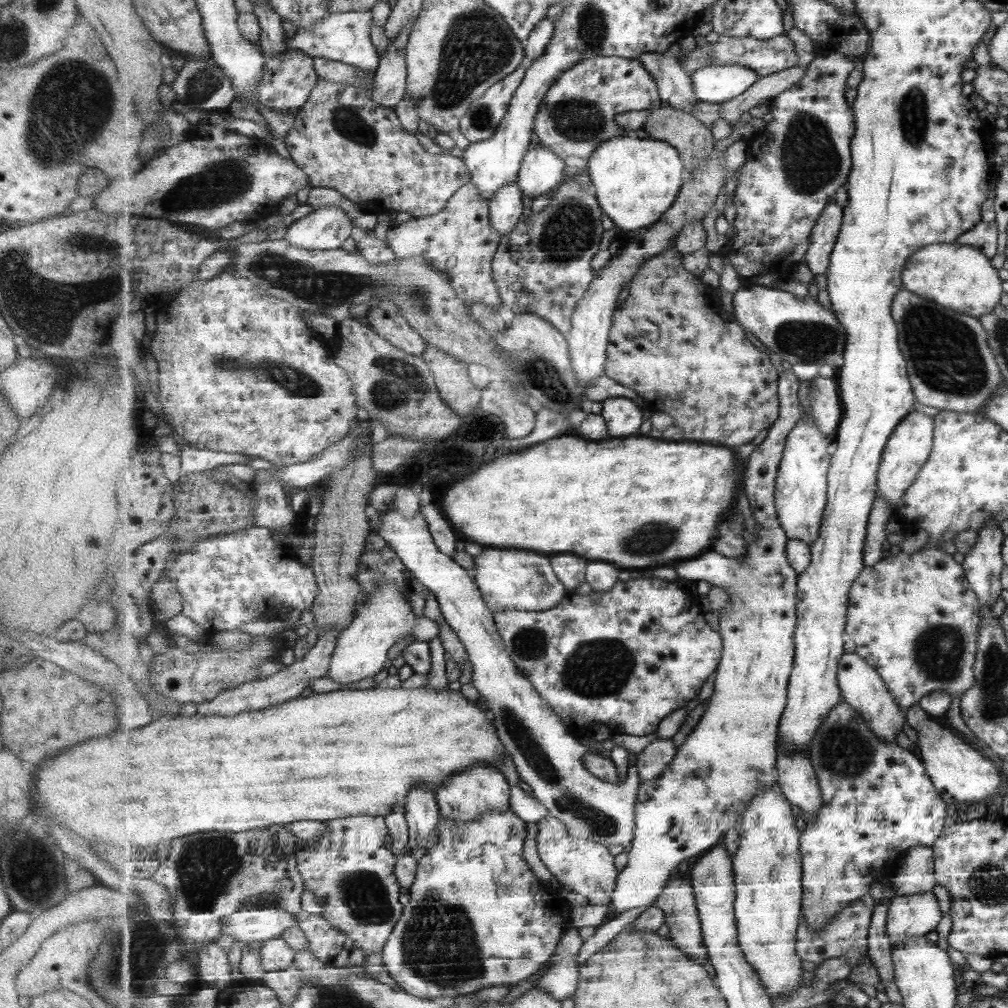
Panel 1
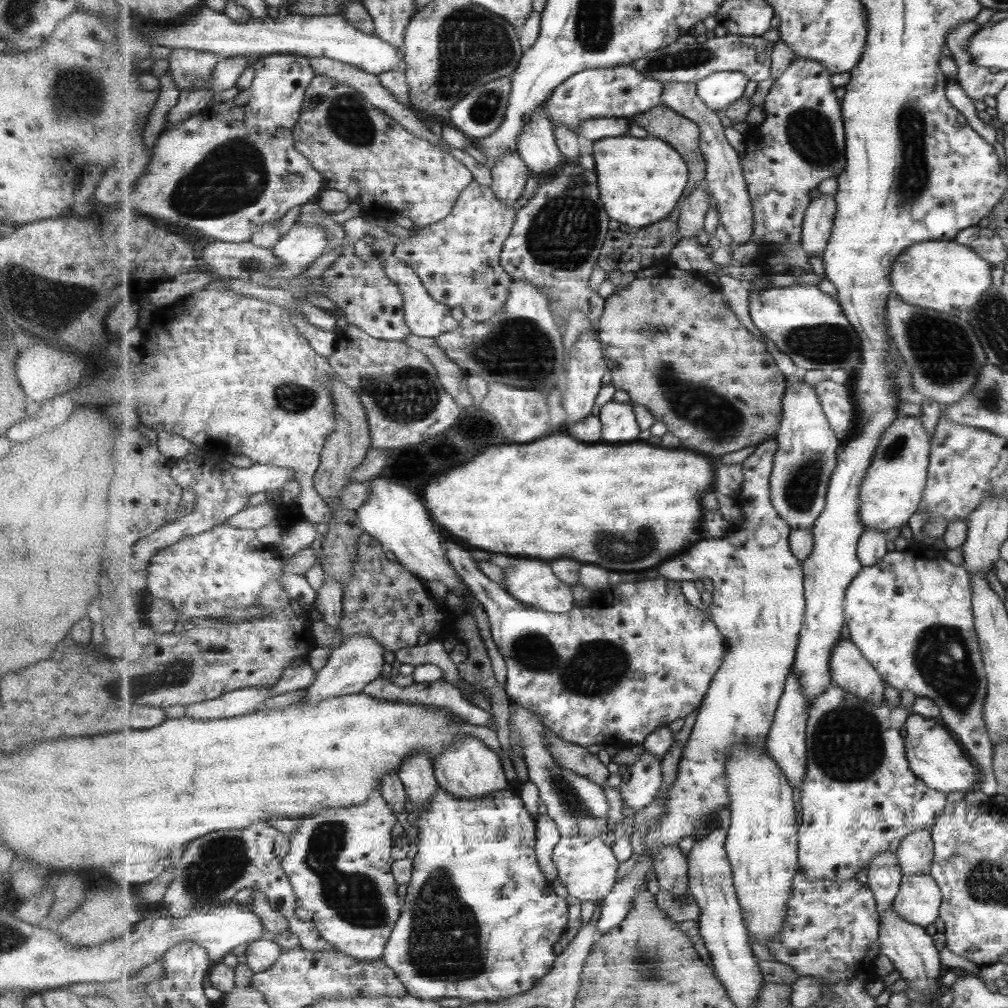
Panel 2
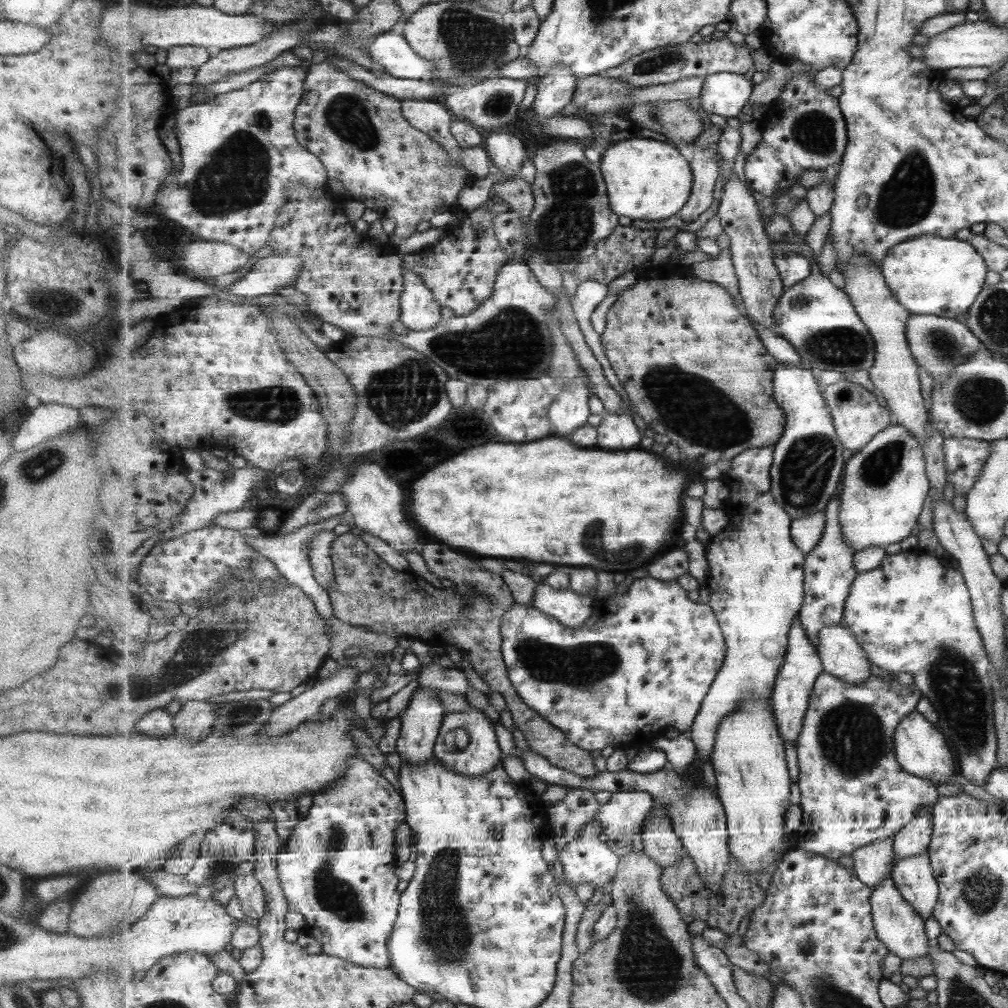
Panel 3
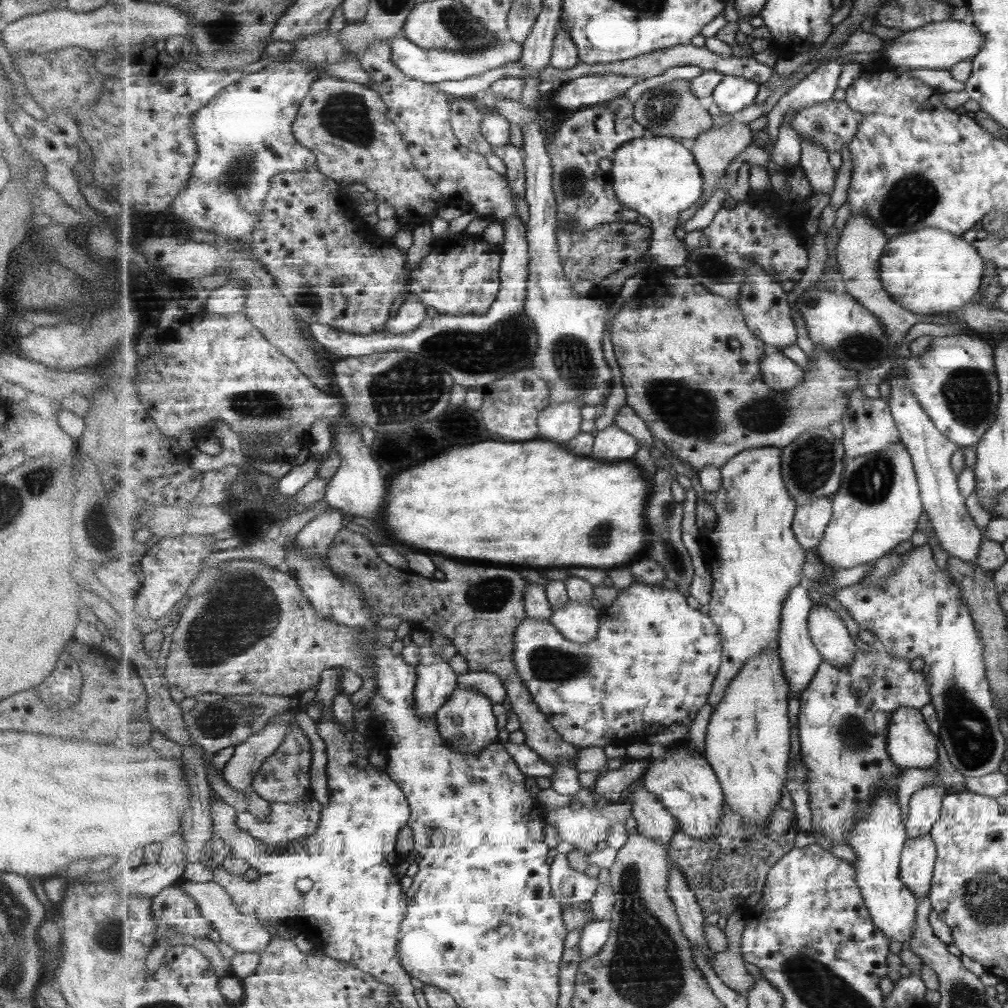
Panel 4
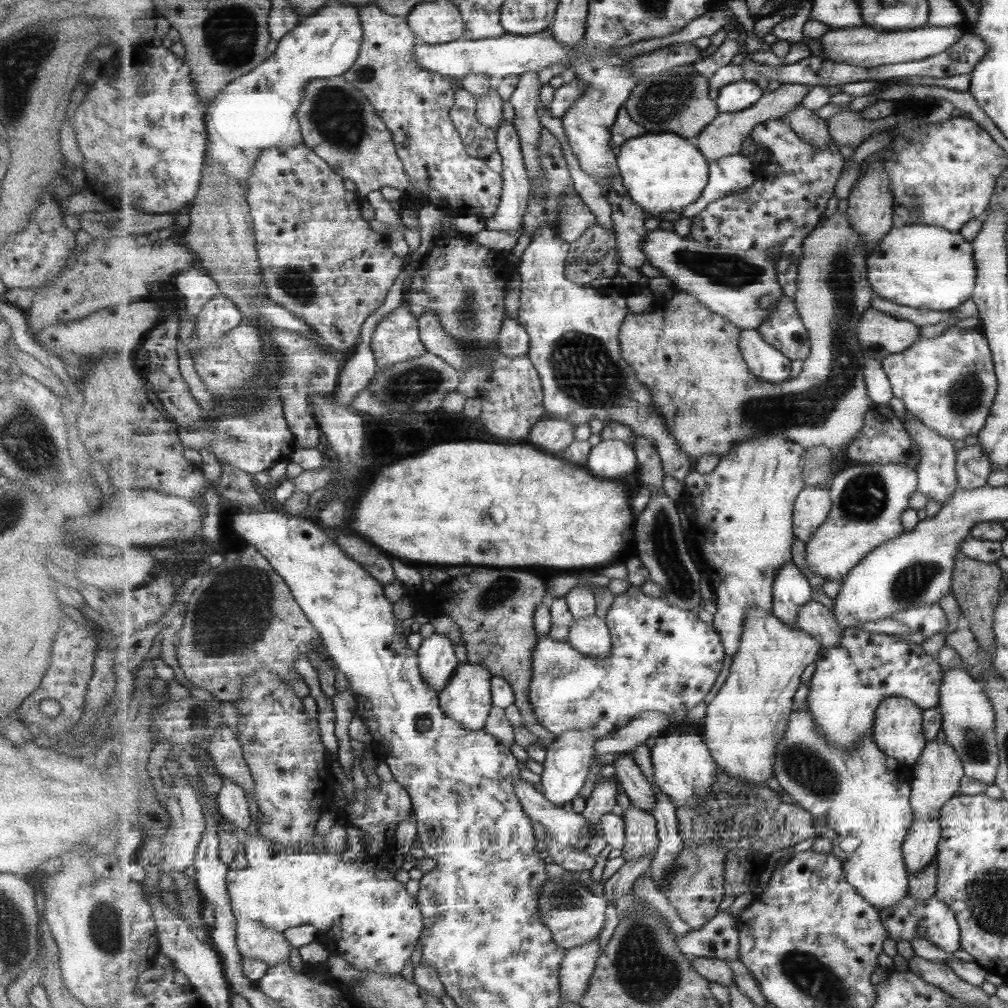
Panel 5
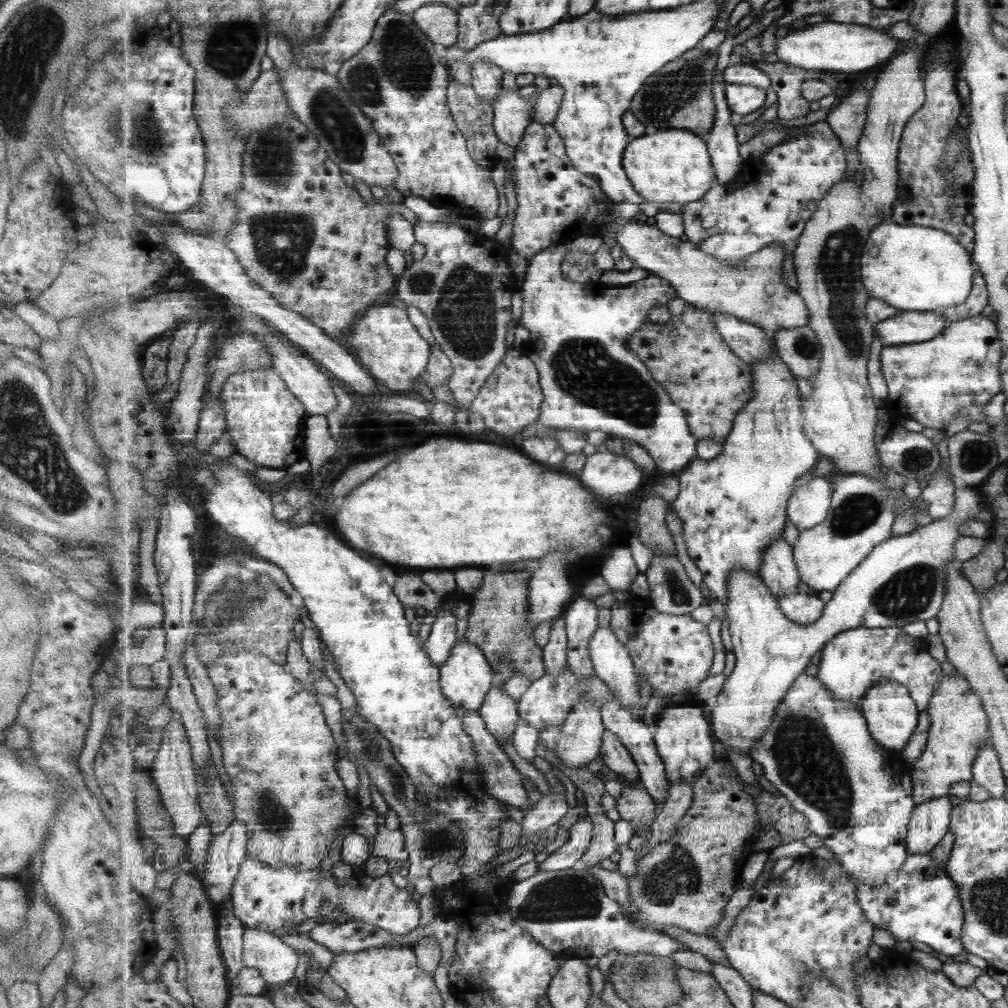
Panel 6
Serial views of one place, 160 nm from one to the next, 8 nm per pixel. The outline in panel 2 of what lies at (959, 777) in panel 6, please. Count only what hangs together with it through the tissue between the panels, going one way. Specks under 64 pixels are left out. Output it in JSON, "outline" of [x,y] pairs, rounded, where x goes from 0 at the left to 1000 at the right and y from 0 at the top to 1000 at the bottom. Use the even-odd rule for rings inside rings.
{"outline":[[[911,823],[900,829],[890,845],[897,869],[922,868],[925,861],[925,830],[922,823]]]}

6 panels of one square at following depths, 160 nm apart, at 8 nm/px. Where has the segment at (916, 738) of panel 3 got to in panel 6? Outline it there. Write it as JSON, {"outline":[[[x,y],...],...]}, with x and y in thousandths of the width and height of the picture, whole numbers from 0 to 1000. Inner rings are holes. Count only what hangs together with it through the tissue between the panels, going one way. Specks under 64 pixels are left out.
{"outline":[[[881,673],[862,685],[855,694],[854,702],[861,714],[866,733],[887,747],[896,748],[902,735],[905,734],[906,727],[910,724],[914,708],[902,684],[897,679]]]}

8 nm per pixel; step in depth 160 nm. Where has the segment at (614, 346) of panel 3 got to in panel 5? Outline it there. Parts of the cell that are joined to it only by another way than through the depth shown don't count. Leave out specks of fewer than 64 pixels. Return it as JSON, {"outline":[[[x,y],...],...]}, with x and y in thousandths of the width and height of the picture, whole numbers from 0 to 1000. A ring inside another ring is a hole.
{"outline":[[[828,209],[822,217],[813,222],[798,241],[798,254],[793,265],[793,286],[788,297],[795,315],[803,328],[804,336],[806,337],[806,348],[802,355],[798,357],[797,369],[793,373],[779,379],[769,381],[749,373],[742,364],[742,359],[739,357],[737,346],[734,342],[736,325],[727,321],[719,313],[707,310],[699,304],[699,301],[696,301],[690,294],[685,293],[683,290],[673,288],[665,297],[651,297],[645,309],[638,309],[634,312],[624,311],[620,314],[618,324],[615,325],[615,342],[618,354],[631,366],[632,373],[634,373],[637,381],[647,389],[647,400],[651,402],[649,407],[654,409],[655,413],[659,413],[660,421],[663,421],[667,433],[671,434],[672,440],[675,440],[688,456],[693,456],[695,453],[703,450],[711,451],[714,454],[719,453],[723,451],[724,446],[731,439],[747,435],[759,435],[762,432],[782,433],[783,436],[799,445],[818,441],[828,447],[831,442],[838,442],[837,446],[840,446],[845,437],[849,435],[849,431],[857,424],[858,414],[864,408],[867,399],[862,393],[859,375],[856,375],[861,354],[858,353],[857,344],[854,343],[853,337],[850,337],[849,321],[855,318],[855,312],[864,306],[864,298],[868,294],[867,286],[860,276],[862,272],[861,256],[859,248],[857,248],[857,238],[851,234],[849,227],[845,225],[840,209],[838,213]]]}

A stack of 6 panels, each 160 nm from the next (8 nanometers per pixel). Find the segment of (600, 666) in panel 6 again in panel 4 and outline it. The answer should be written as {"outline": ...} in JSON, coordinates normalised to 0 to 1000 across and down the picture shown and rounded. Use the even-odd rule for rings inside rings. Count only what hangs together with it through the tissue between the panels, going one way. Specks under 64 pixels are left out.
{"outline":[[[564,595],[561,603],[550,605],[546,615],[563,635],[569,638],[582,639],[590,635],[595,626],[595,606],[586,598],[574,599]]]}

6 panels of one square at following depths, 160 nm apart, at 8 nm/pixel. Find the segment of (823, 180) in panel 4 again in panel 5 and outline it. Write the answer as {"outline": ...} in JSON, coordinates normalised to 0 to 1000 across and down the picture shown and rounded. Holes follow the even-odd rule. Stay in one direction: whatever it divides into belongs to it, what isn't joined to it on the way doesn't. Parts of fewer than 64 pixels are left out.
{"outline":[[[793,104],[781,113],[780,120],[786,125],[789,132],[806,144],[806,147],[820,147],[823,145],[825,135],[821,127],[821,120],[813,117],[807,109]]]}

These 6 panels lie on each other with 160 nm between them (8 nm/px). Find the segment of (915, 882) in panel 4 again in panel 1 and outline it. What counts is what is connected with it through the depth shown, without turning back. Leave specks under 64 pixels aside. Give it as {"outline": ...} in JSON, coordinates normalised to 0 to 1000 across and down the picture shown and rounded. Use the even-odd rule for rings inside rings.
{"outline":[[[924,885],[904,889],[888,889],[883,895],[880,923],[884,938],[918,930],[927,923],[935,907]]]}

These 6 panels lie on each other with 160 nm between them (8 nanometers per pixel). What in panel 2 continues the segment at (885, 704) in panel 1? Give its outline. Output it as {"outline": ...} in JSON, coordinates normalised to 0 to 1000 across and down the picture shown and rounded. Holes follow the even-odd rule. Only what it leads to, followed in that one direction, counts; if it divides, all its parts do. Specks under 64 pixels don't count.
{"outline":[[[833,634],[825,649],[827,679],[864,698],[878,694],[878,676],[854,644],[844,635]]]}

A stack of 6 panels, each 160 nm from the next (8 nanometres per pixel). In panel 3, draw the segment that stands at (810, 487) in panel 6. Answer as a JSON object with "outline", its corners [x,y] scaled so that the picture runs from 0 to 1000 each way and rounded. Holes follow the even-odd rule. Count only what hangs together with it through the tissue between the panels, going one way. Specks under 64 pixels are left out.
{"outline":[[[819,507],[812,508],[807,512],[787,517],[787,537],[802,551],[816,536],[816,528],[820,524]]]}

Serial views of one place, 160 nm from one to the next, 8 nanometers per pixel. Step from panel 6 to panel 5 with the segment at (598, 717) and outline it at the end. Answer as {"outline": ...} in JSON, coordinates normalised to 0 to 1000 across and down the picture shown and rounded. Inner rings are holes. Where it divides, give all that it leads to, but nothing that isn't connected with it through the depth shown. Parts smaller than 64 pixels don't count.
{"outline":[[[565,724],[554,730],[551,738],[548,738],[542,744],[537,779],[539,788],[549,798],[556,801],[564,800],[566,794],[572,792],[572,788],[575,788],[578,784],[585,767],[588,749],[590,748],[590,738],[592,736],[594,736],[594,733],[583,724]]]}

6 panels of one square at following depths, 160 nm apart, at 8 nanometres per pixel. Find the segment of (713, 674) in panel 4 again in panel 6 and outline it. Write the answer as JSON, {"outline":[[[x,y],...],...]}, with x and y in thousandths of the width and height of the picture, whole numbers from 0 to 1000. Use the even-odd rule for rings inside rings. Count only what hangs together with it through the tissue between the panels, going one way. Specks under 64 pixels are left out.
{"outline":[[[628,591],[621,597],[611,599],[607,603],[606,623],[611,627],[611,632],[623,643],[627,654],[631,658],[633,675],[641,675],[647,683],[649,690],[660,692],[664,698],[686,695],[689,696],[690,688],[687,683],[693,681],[697,675],[703,673],[703,665],[709,653],[707,633],[703,629],[701,619],[689,615],[688,611],[669,610],[661,607],[654,607],[646,598]],[[563,658],[560,666],[554,670],[547,668],[541,669],[534,676],[528,677],[523,687],[516,694],[516,710],[519,711],[527,720],[534,722],[536,725],[540,722],[549,722],[550,720],[559,720],[571,698],[575,698],[575,694],[583,690],[585,694],[589,694],[596,705],[605,694],[612,693],[607,681],[604,681],[599,675],[592,670],[583,674],[575,674]]]}

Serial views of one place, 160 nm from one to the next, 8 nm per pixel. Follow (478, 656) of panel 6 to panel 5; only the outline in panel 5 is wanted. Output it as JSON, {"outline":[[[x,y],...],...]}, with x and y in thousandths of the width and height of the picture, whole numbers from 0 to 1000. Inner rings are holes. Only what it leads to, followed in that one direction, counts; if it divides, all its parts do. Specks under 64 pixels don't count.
{"outline":[[[465,657],[456,660],[445,681],[436,688],[437,699],[440,703],[441,710],[448,711],[449,714],[458,718],[459,722],[469,726],[480,724],[490,701],[488,671],[488,667],[480,660],[469,660]]]}

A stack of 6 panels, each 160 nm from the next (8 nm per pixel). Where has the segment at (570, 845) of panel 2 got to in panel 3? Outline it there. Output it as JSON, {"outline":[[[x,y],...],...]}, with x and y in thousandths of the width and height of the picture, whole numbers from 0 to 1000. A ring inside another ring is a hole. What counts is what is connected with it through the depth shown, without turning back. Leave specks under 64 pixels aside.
{"outline":[[[595,831],[568,832],[558,841],[554,851],[554,864],[558,864],[568,879],[586,877],[589,881],[596,881],[609,873],[615,858],[615,850]]]}

